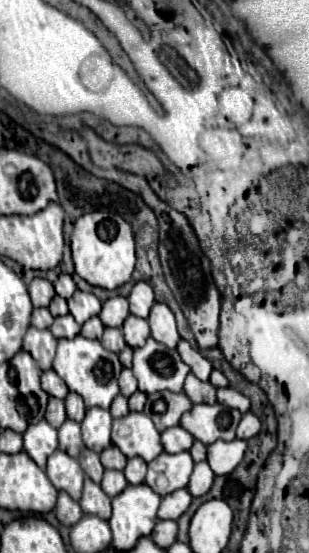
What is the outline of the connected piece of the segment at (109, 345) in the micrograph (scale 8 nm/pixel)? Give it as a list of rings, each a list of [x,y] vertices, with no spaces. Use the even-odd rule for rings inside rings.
[[[104,328],[104,336],[102,336],[102,344],[106,350],[112,350],[112,352],[120,352],[126,342],[124,342],[124,334],[120,328]]]

